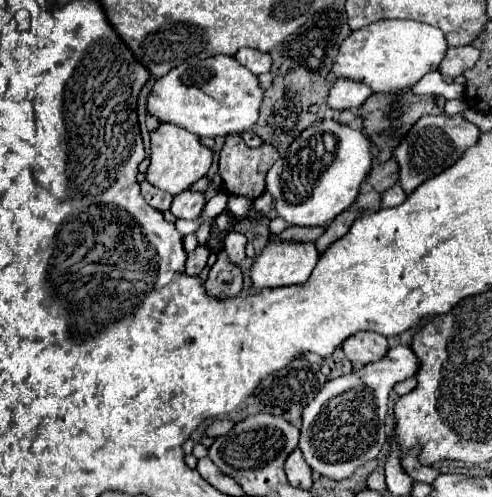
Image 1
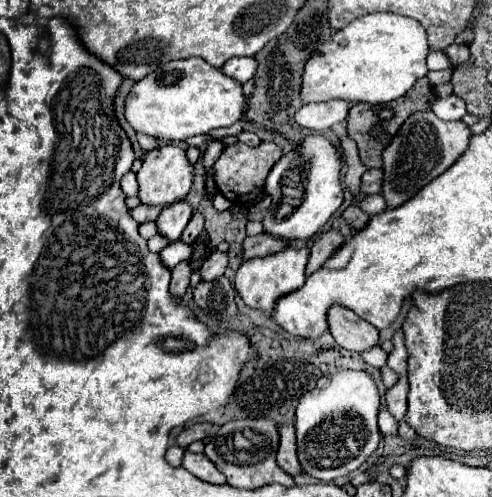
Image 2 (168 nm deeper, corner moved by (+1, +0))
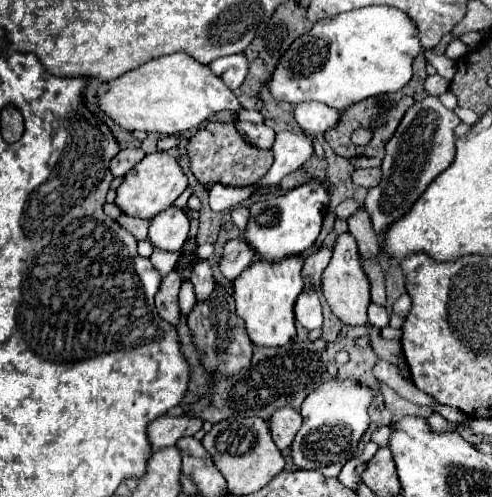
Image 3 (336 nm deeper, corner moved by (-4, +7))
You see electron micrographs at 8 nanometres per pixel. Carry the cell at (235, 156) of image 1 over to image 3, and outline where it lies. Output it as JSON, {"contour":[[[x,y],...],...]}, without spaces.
{"contour":[[[209,121],[201,131],[197,131],[191,137],[187,151],[191,155],[191,171],[201,185],[207,183],[225,183],[229,187],[255,185],[261,177],[265,177],[265,173],[273,165],[273,151],[257,149],[255,145],[249,145],[237,133],[233,121],[227,123]]]}

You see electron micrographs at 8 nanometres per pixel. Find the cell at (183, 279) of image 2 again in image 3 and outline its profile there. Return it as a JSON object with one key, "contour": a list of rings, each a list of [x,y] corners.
{"contour":[[[171,271],[163,283],[161,283],[161,289],[159,293],[155,295],[155,307],[161,315],[161,319],[177,325],[179,323],[179,317],[181,317],[181,311],[179,311],[179,289],[181,289],[181,275],[177,271]]]}

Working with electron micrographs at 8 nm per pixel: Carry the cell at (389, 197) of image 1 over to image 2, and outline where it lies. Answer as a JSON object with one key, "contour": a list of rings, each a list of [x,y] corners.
{"contour":[[[380,194],[366,196],[366,198],[360,202],[360,210],[364,210],[368,216],[376,216],[378,212],[384,210],[384,198],[382,198]]]}

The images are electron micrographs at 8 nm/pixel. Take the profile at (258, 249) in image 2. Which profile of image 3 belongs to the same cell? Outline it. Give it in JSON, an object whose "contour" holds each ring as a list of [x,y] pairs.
{"contour":[[[237,237],[225,245],[223,259],[219,261],[219,269],[227,279],[235,279],[245,267],[253,263],[253,259],[255,253],[249,249],[249,245],[245,245],[245,241],[241,241],[241,237]]]}

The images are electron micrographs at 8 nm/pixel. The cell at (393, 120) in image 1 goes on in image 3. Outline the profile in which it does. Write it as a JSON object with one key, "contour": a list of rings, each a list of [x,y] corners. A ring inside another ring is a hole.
{"contour":[[[417,57],[415,63],[413,63],[413,79],[411,79],[401,91],[397,91],[397,93],[393,93],[393,95],[369,97],[369,99],[365,99],[365,101],[359,101],[359,103],[353,105],[351,109],[347,109],[347,111],[341,115],[337,127],[333,127],[333,129],[329,129],[329,131],[325,133],[325,137],[327,137],[329,145],[333,147],[333,151],[335,151],[337,155],[341,155],[341,157],[347,157],[347,159],[359,157],[359,155],[383,159],[385,143],[393,137],[393,133],[395,133],[395,129],[399,127],[399,123],[401,123],[405,111],[407,111],[411,105],[415,105],[417,101],[423,101],[423,99],[429,95],[429,93],[425,91],[425,87],[423,87],[425,79],[427,79],[425,59],[423,59],[423,57]],[[359,127],[363,127],[363,129],[367,129],[367,131],[373,133],[373,139],[371,139],[371,143],[367,145],[367,149],[365,149],[365,147],[357,147],[357,145],[353,145],[353,141],[351,141],[351,133],[353,133],[355,129],[359,129]]]}

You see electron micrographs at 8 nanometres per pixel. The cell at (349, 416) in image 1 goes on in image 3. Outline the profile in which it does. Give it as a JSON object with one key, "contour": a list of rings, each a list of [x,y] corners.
{"contour":[[[331,379],[309,397],[305,397],[301,405],[301,417],[303,417],[303,427],[295,435],[295,441],[291,445],[291,457],[293,463],[299,469],[313,469],[323,473],[325,477],[337,477],[341,467],[355,457],[357,445],[363,437],[363,433],[369,429],[371,419],[369,419],[369,407],[373,403],[373,389],[357,379]]]}

